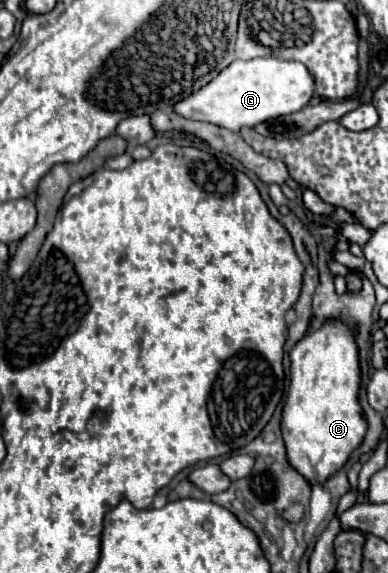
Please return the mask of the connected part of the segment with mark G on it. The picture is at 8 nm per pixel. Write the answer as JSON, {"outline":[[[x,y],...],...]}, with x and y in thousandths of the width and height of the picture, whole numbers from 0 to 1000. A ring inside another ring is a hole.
{"outline":[[[660,99],[660,103],[639,103],[639,106],[608,103],[531,152],[495,162],[485,173],[454,180],[448,194],[479,208],[536,211],[536,215],[552,215],[562,222],[582,222],[582,225],[613,232],[624,218],[655,222],[660,215],[675,215],[686,208],[706,208],[722,201],[747,201],[758,194],[773,194],[778,187],[794,183],[794,176],[809,169],[809,162],[814,162],[814,145],[804,138],[804,127],[773,106],[732,106],[732,103],[711,103],[711,99]]]}

